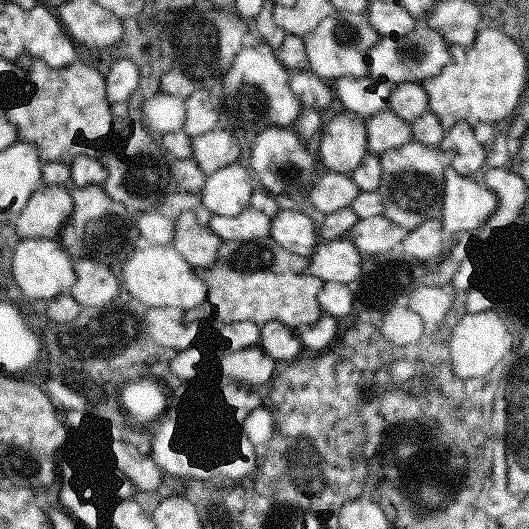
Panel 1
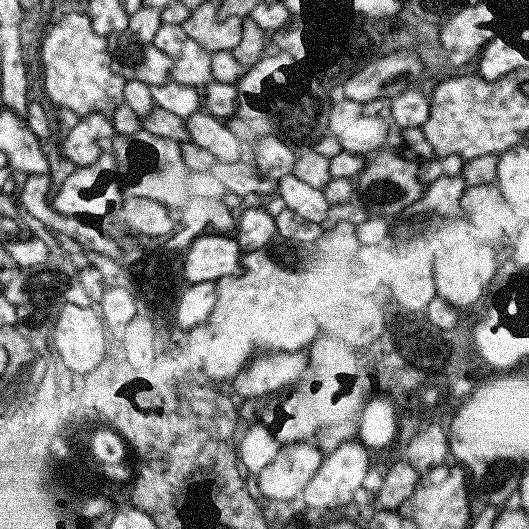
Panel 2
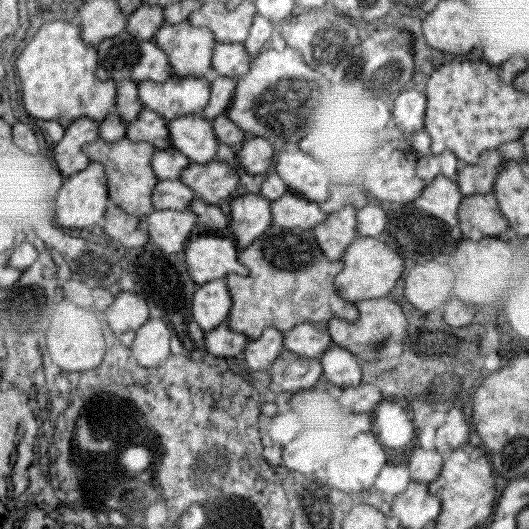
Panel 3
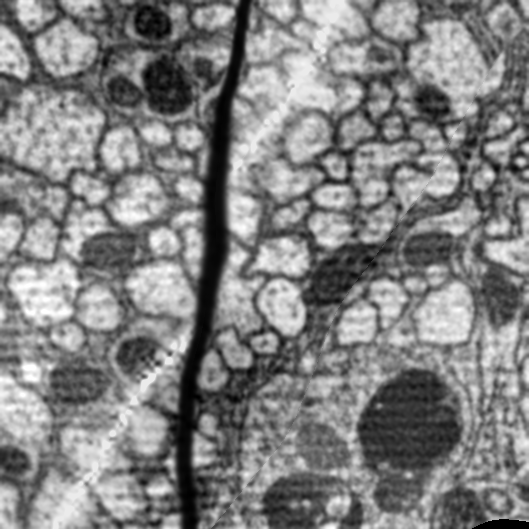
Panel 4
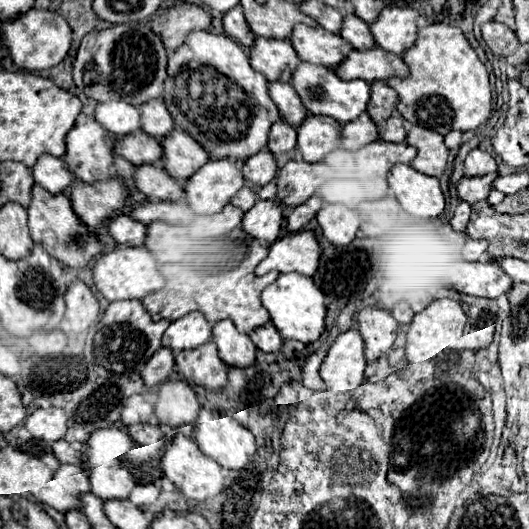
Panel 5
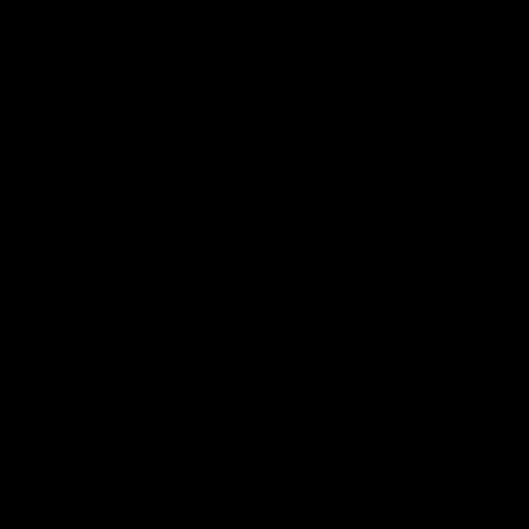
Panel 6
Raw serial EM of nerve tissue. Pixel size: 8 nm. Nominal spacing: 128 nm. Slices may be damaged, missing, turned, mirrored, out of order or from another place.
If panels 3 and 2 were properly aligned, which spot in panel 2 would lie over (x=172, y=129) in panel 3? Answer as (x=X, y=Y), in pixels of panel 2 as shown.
(x=196, y=127)

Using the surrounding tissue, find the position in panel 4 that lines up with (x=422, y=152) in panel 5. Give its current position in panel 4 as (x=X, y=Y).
(x=416, y=147)

